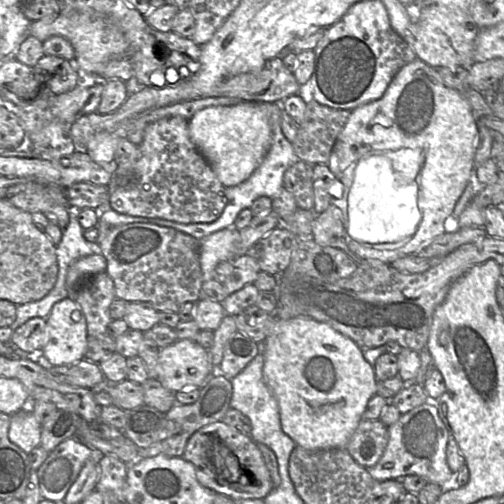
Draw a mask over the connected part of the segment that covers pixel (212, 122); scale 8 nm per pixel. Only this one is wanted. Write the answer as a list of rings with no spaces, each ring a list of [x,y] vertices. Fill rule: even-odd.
[[[243,101],[231,106],[210,106],[189,120],[190,135],[202,156],[224,187],[247,180],[261,165],[272,141],[265,102]]]

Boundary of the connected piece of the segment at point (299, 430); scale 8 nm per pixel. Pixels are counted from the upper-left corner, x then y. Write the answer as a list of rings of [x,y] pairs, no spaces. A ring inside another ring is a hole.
[[[308,316],[288,320],[275,318],[263,343],[263,378],[279,407],[281,428],[297,446],[309,450],[346,448],[363,419],[369,400],[377,394],[374,367],[365,360],[362,348],[329,324]]]

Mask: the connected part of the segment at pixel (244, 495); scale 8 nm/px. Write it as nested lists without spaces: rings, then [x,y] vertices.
[[[222,421],[197,430],[188,440],[182,458],[190,462],[201,485],[232,500],[264,499],[269,488],[269,471],[257,443]]]

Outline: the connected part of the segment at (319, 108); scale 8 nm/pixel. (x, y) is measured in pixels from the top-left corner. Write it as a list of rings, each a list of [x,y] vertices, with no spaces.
[[[311,100],[304,120],[296,129],[295,154],[308,164],[327,164],[335,142],[350,116],[351,110],[331,108]]]

